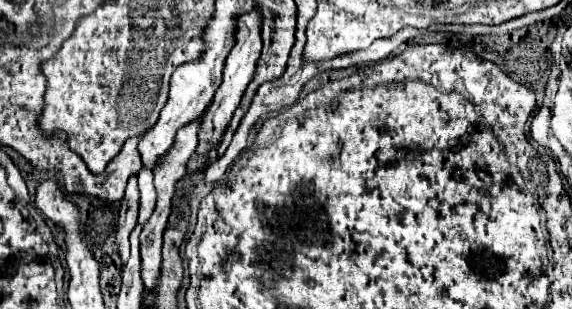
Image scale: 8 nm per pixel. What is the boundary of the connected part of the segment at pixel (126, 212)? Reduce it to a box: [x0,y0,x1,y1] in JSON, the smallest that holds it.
[116,177,138,265]

